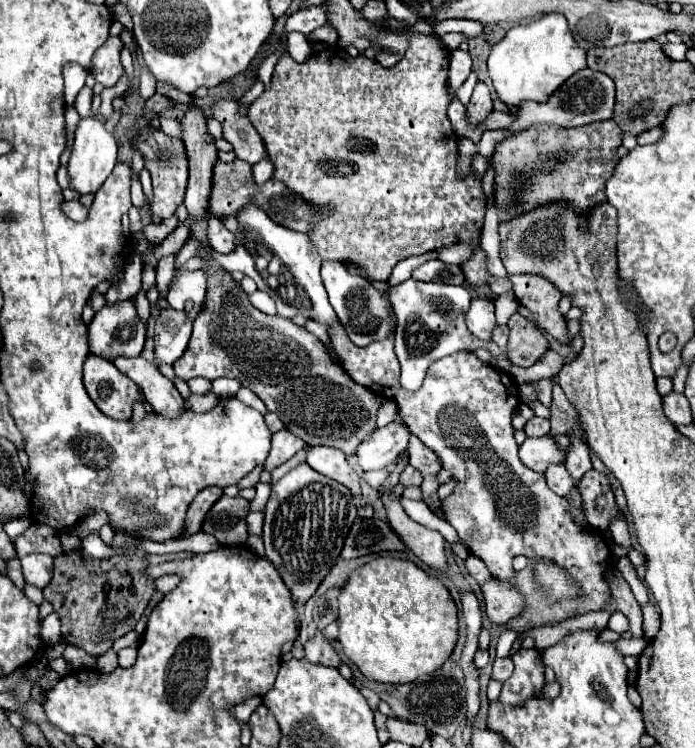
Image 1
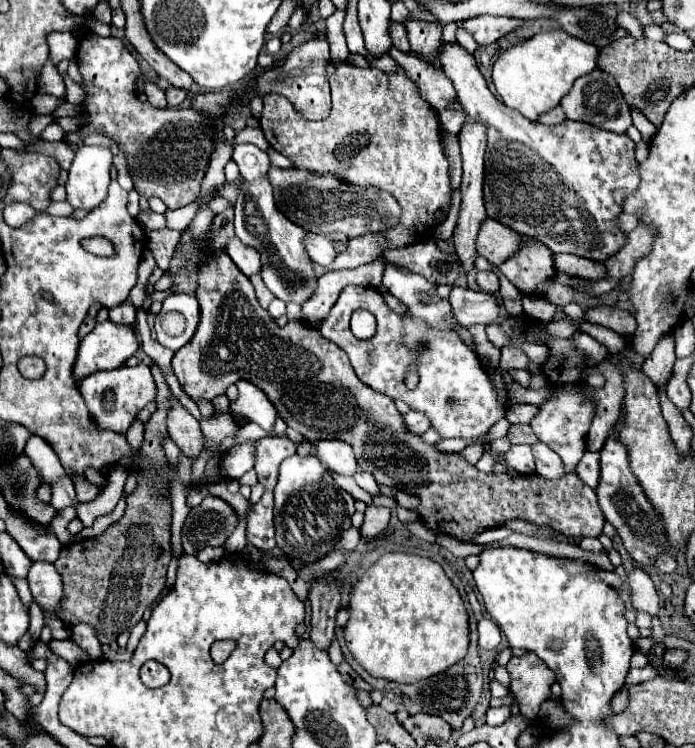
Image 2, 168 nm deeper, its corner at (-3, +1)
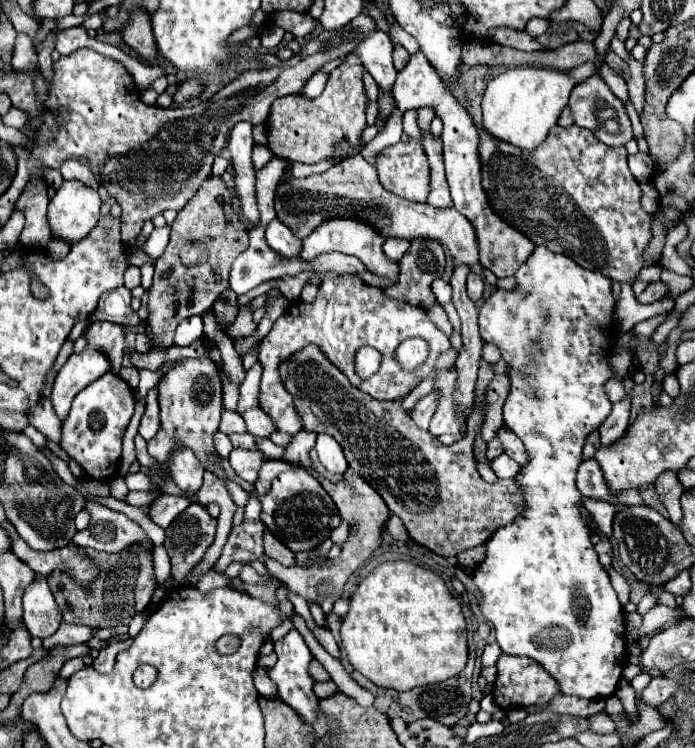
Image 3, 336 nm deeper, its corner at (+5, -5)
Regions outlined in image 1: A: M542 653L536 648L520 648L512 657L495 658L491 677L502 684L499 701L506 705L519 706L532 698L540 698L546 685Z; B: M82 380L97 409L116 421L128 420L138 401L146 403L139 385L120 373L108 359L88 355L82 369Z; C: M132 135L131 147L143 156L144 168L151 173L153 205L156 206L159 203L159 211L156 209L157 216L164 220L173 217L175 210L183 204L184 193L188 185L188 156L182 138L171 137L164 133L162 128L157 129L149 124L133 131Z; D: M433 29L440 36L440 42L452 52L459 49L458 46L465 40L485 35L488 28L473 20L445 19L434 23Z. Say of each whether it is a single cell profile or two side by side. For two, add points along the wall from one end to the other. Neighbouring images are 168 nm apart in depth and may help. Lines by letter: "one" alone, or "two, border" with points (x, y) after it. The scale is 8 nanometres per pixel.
A: two, border (510, 657), (513, 666), (512, 672), (501, 683)
B: one
C: one
D: two, border (440, 36), (447, 32), (459, 32), (466, 39)

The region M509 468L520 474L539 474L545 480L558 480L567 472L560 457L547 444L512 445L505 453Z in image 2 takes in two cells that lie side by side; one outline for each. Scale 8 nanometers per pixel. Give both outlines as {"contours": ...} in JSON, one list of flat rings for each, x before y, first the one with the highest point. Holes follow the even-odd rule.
{"contours":[[[538,442,531,445,535,456,535,473,545,480,558,480,567,472,560,457,547,444]],[[512,445,505,458,509,468,514,468,520,474,535,474,535,456,531,445]]]}

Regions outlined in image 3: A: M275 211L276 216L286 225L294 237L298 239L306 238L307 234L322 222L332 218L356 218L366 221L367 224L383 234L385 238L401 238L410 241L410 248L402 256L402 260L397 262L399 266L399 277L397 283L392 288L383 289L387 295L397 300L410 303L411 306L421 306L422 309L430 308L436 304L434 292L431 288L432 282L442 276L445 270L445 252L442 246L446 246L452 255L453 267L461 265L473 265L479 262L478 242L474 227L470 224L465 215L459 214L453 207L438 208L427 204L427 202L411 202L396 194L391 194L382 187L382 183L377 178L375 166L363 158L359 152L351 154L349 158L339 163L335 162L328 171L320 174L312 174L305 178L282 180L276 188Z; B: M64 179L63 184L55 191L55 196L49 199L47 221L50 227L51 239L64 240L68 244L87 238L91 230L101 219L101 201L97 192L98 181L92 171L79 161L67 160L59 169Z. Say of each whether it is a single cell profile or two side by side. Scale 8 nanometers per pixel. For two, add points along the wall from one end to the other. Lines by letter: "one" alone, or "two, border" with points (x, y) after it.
A: two, border (408, 240), (422, 236), (435, 239), (443, 245)
B: two, border (64, 181), (66, 179), (76, 179), (96, 190)

